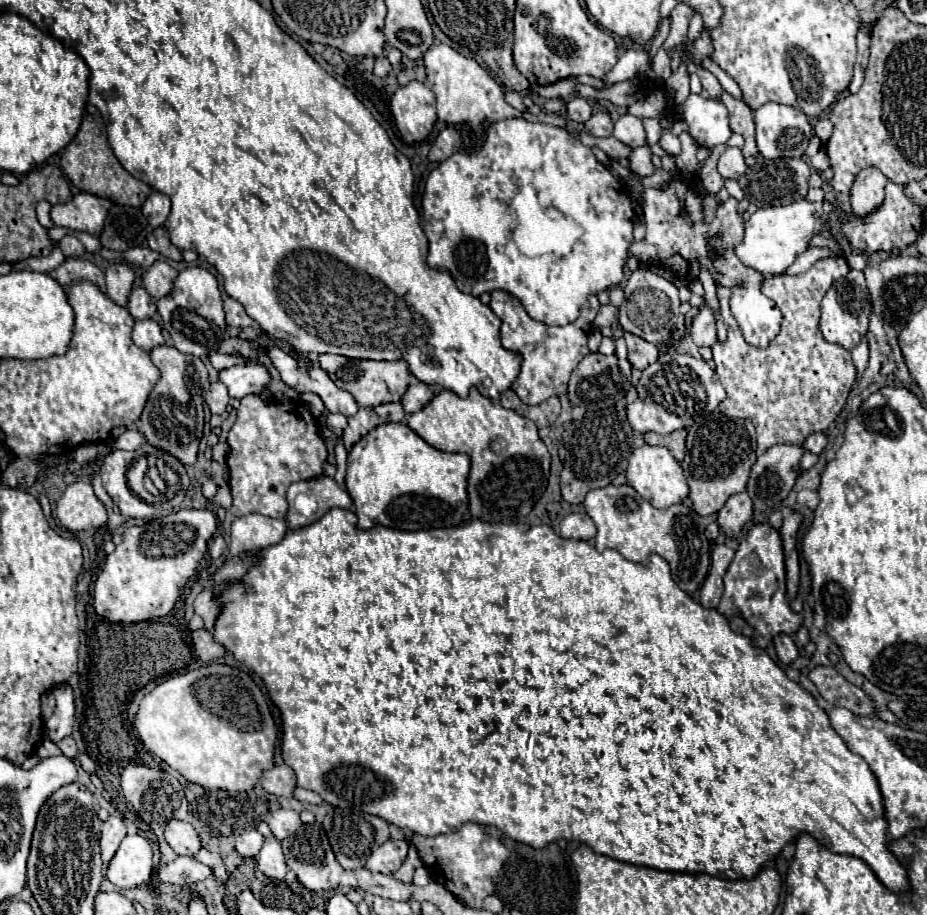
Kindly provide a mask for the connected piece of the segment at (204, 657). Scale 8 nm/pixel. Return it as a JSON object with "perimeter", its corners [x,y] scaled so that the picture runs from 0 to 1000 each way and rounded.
{"perimeter":[[[211,689],[211,691],[207,691],[207,704],[209,704],[214,721],[218,721],[222,726],[244,715],[244,710],[237,704],[231,702],[231,697],[229,697],[229,693],[224,689]]]}

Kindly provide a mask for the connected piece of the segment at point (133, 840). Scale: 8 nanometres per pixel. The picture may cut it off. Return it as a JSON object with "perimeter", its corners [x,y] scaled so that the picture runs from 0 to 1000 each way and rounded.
{"perimeter":[[[151,911],[136,914],[119,942],[114,960],[127,970],[147,970],[166,951],[164,922]]]}

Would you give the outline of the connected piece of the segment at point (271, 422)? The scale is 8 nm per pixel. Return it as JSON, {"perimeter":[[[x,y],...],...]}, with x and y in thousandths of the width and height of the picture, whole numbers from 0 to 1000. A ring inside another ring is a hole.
{"perimeter":[[[270,431],[259,437],[257,459],[246,472],[248,494],[244,498],[248,516],[248,538],[252,544],[250,562],[283,562],[306,568],[311,560],[309,536],[315,527],[332,525],[347,518],[352,487],[343,477],[341,459],[326,439],[287,442]]]}

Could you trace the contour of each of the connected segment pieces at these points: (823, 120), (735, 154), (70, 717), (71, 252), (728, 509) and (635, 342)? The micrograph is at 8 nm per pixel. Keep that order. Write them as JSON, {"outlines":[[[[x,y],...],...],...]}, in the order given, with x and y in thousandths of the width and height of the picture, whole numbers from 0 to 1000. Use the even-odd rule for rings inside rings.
{"outlines":[[[[887,125],[887,127],[882,129],[882,133],[880,133],[880,138],[878,138],[878,144],[880,144],[880,149],[882,149],[887,155],[893,153],[893,149],[895,149],[895,144],[898,144],[898,136],[895,136],[895,131],[893,131],[891,125]]],[[[783,162],[783,166],[775,173],[775,188],[781,195],[796,197],[796,192],[800,192],[805,188],[805,177],[803,177],[800,164],[798,162]]],[[[65,748],[58,752],[60,761],[60,778],[50,787],[52,809],[63,813],[67,807],[78,804],[80,789],[80,758],[73,748]]],[[[80,256],[69,258],[67,264],[65,264],[65,271],[67,271],[67,275],[69,275],[71,282],[84,282],[84,280],[88,280],[93,275],[93,271],[88,269],[88,264]]],[[[805,538],[787,542],[787,546],[772,564],[772,573],[785,588],[792,588],[794,584],[798,584],[798,579],[807,568],[811,568],[811,546]]],[[[673,363],[673,372],[677,378],[677,393],[684,402],[695,404],[699,398],[703,398],[710,391],[710,380],[680,363]]]]}

